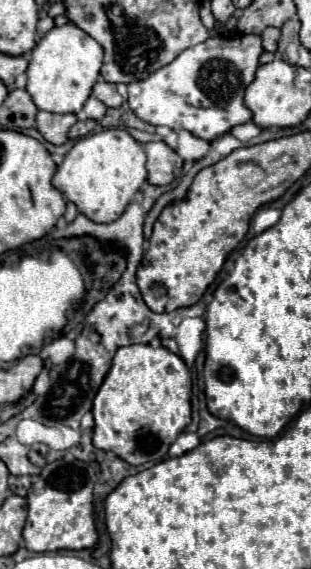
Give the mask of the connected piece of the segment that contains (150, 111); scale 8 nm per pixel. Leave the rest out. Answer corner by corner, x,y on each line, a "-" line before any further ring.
216,35
208,41
188,47
170,65
152,73
144,81
128,85
130,109
150,125
166,125
170,129
188,129
196,137
214,139
228,129
250,121
252,113
244,107
244,89
254,79
258,57
262,55
258,35

